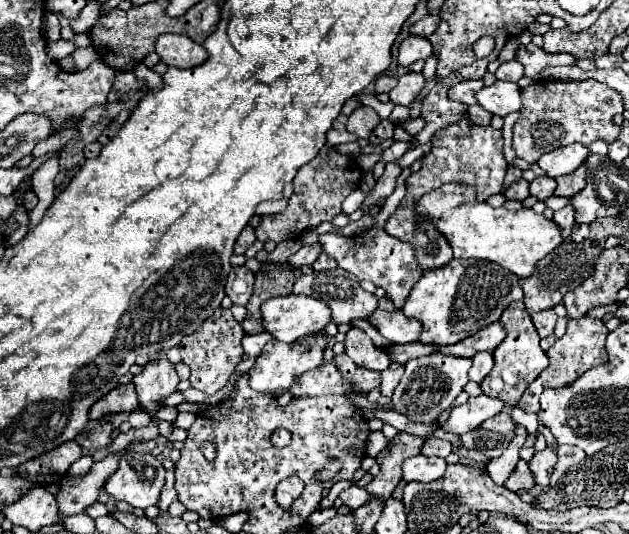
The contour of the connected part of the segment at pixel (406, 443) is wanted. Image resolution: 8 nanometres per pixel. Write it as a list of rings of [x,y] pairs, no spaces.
[[[399,432],[389,446],[385,446],[379,456],[377,462],[381,466],[381,472],[365,486],[365,490],[369,492],[369,496],[379,496],[379,500],[387,500],[391,498],[395,486],[401,480],[401,464],[405,458],[417,456],[421,450],[423,438],[419,436],[411,436],[407,432]]]

